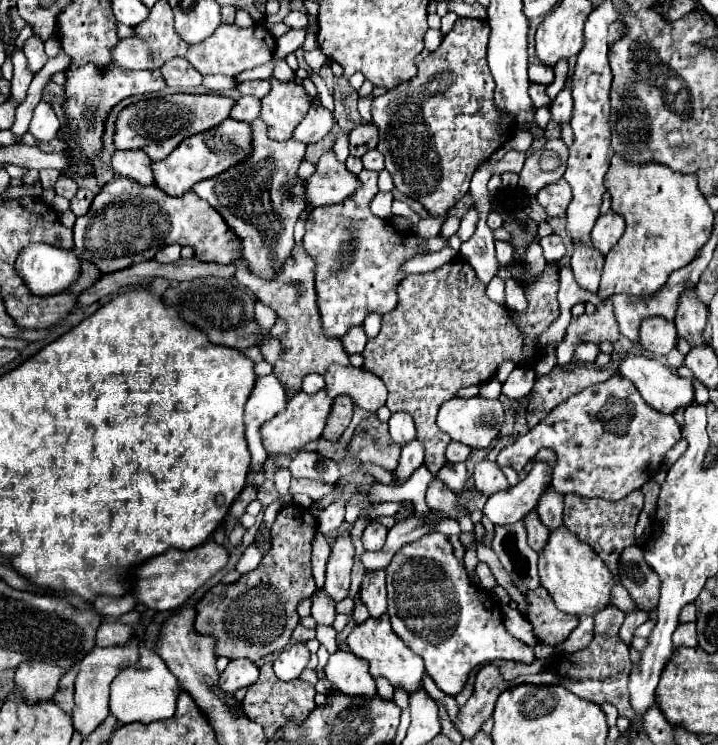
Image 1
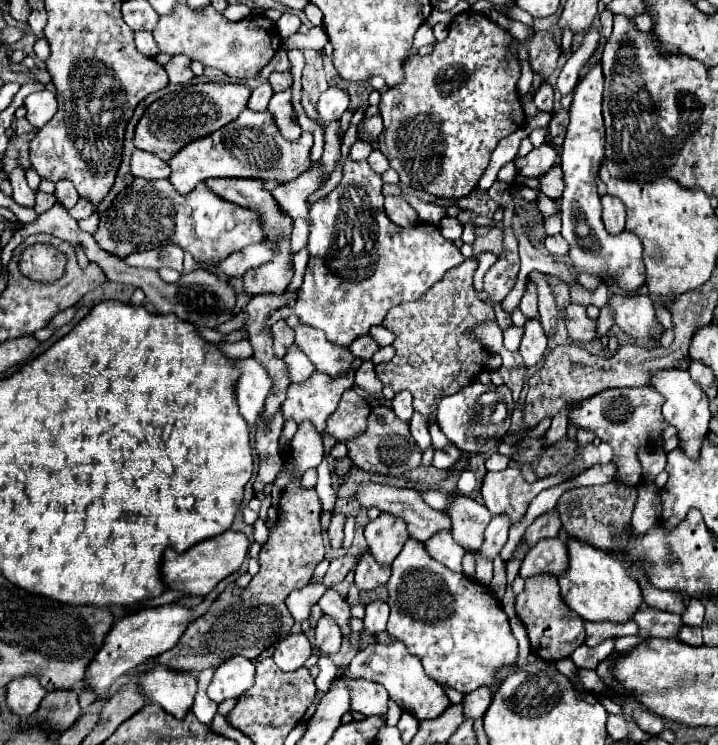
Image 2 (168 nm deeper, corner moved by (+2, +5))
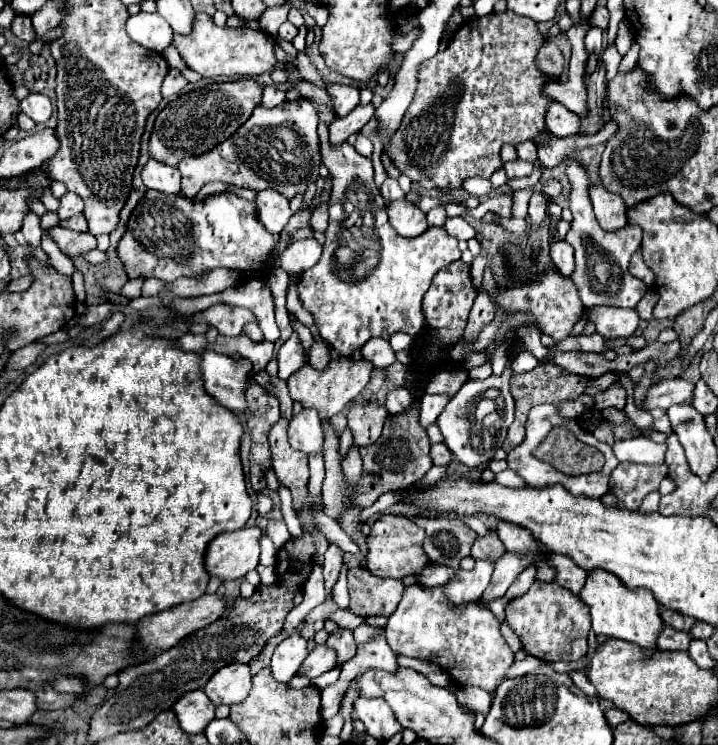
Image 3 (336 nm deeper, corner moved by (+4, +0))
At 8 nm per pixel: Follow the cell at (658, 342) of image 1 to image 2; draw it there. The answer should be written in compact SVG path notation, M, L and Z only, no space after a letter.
M611 296L607 306L613 310L613 322L631 338L657 338L663 334L661 324L655 320L655 308L649 296Z

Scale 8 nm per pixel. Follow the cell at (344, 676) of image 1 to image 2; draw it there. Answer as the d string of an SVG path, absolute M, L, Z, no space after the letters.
M349 680L351 690L351 712L359 712L363 716L385 716L389 694L381 684L369 680Z

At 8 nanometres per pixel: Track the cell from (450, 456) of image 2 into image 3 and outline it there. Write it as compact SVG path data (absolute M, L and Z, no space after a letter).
M439 443L439 445L431 447L431 459L433 459L433 465L449 465L451 459L453 459L453 455L447 449L447 445Z

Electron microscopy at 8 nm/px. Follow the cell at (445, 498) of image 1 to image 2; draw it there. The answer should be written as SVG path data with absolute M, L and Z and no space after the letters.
M457 496L447 514L453 520L455 542L465 550L479 550L483 544L483 532L491 520L491 512L467 496Z

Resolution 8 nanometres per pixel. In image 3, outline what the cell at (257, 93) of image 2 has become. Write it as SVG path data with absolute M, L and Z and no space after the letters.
M265 87L263 89L263 99L261 99L263 107L275 107L283 101L285 101L285 91L279 91L275 87Z

